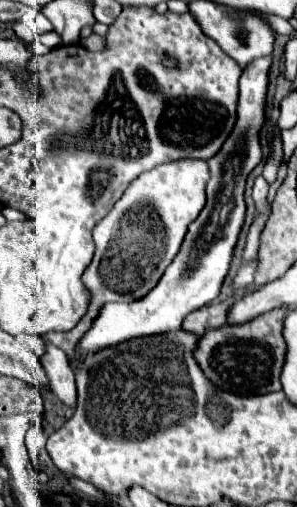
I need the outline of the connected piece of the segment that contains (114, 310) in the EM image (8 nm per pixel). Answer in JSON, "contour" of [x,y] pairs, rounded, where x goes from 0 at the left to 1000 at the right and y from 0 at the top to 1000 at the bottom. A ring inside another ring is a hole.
{"contour":[[[912,110],[899,114],[865,114],[859,122],[838,122],[838,130],[818,138],[818,150],[805,158],[805,205],[798,205],[798,241],[778,256],[778,264],[764,268],[758,284],[744,288],[744,296],[697,316],[704,323],[704,335],[710,335],[710,351],[697,359],[697,402],[690,410],[677,414],[677,422],[663,426],[657,438],[636,442],[636,458],[609,481],[609,493],[603,501],[589,505],[582,521],[569,521],[569,529],[556,533],[549,548],[535,552],[535,560],[475,592],[461,596],[441,596],[441,600],[401,600],[401,596],[367,596],[347,604],[340,619],[320,627],[306,651],[273,667],[266,682],[259,682],[259,706],[273,702],[293,702],[293,698],[313,698],[354,682],[374,682],[374,679],[401,679],[401,675],[421,675],[421,671],[441,671],[455,663],[495,663],[495,659],[549,659],[549,655],[569,655],[569,651],[596,651],[609,647],[609,635],[616,627],[704,600],[710,592],[724,592],[744,576],[744,564],[751,564],[751,552],[771,536],[771,525],[778,525],[778,509],[785,509],[785,493],[791,493],[791,481],[805,473],[805,458],[818,450],[818,438],[825,438],[825,359],[832,359],[832,347],[845,343],[845,335],[879,320],[886,312],[886,300],[879,300],[879,284],[872,284],[872,260],[879,252],[892,249],[892,209],[899,209],[899,170],[906,170],[906,138],[912,138]]]}

